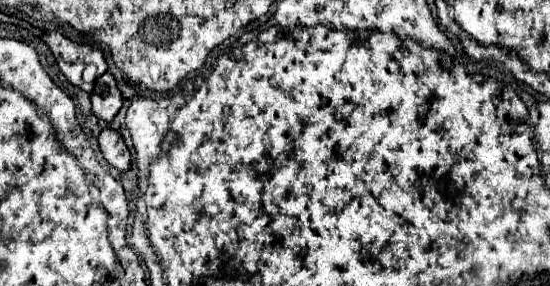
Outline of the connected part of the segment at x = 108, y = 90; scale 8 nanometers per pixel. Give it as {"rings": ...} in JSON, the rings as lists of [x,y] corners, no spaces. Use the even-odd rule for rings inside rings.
{"rings":[[[104,72],[100,78],[96,78],[92,90],[92,112],[98,118],[112,122],[112,118],[122,108],[122,102],[122,94],[116,88],[116,80],[110,72]]]}

